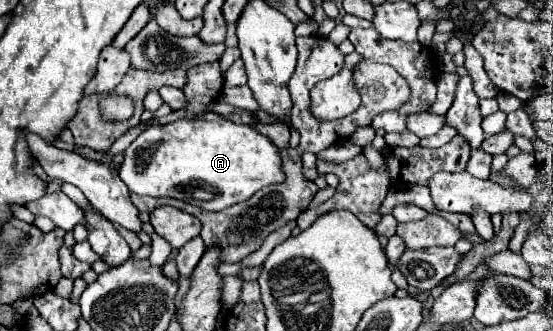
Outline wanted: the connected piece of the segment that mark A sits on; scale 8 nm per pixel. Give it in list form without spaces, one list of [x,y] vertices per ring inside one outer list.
[[[183,118],[141,132],[125,150],[119,178],[133,194],[171,196],[213,212],[249,200],[257,190],[285,180],[285,174],[279,148],[253,126]]]

